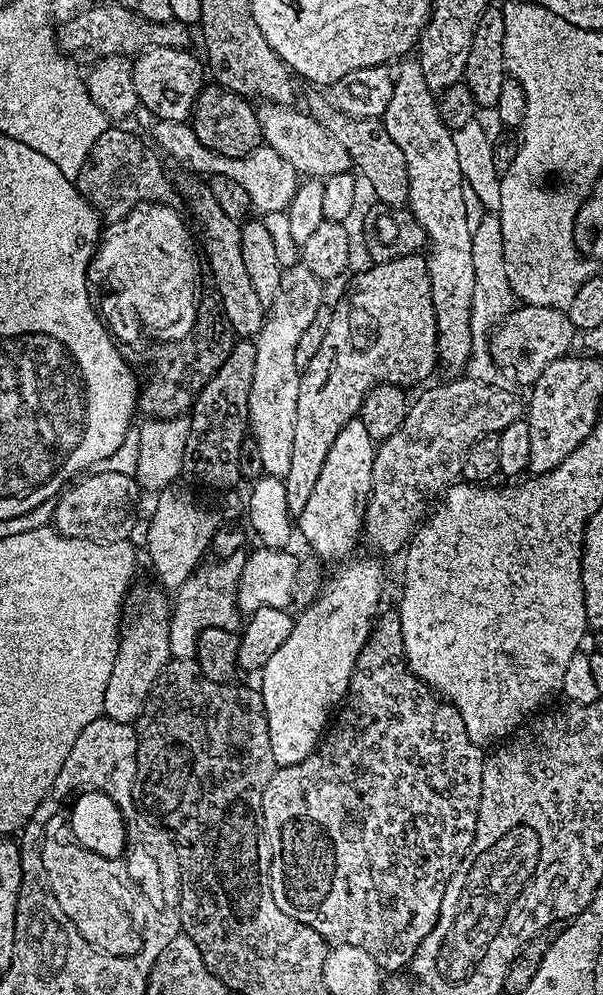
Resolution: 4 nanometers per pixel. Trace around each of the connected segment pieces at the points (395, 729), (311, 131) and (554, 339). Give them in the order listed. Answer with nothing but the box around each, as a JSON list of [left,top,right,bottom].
[[262,611,486,973],[255,101,351,177],[488,306,573,386]]

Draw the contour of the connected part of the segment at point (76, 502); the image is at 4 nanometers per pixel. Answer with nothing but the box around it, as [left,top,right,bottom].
[55,470,142,544]

